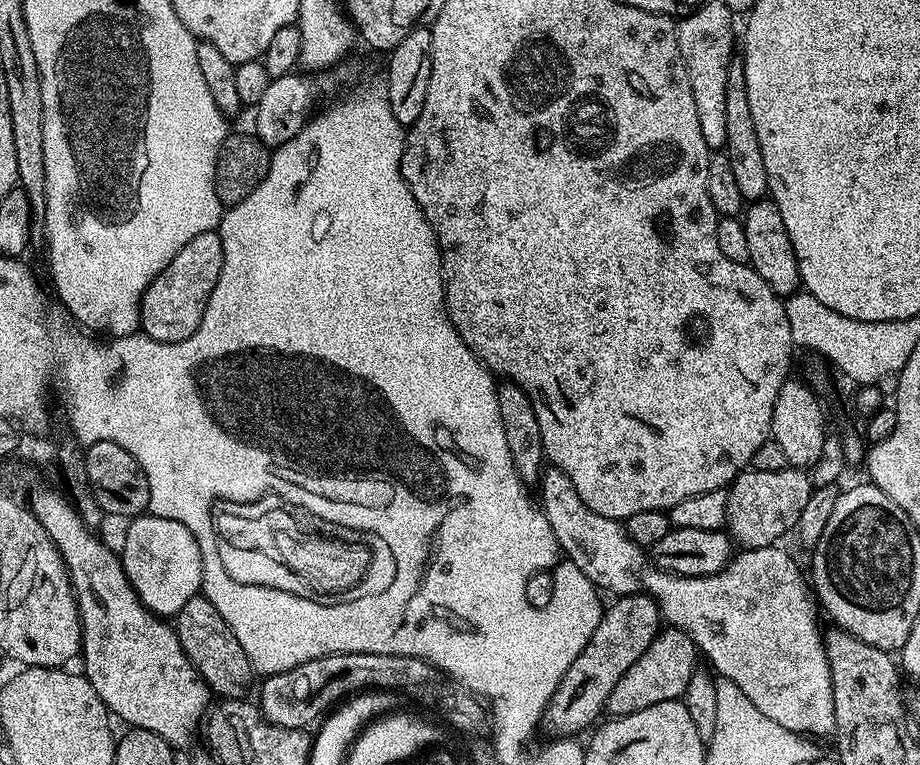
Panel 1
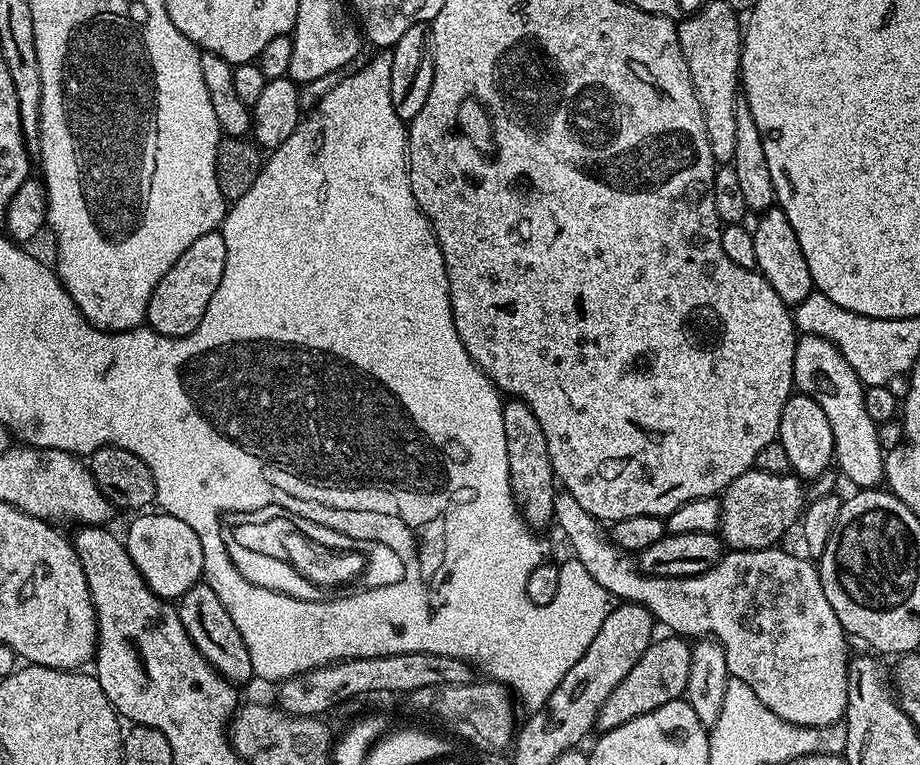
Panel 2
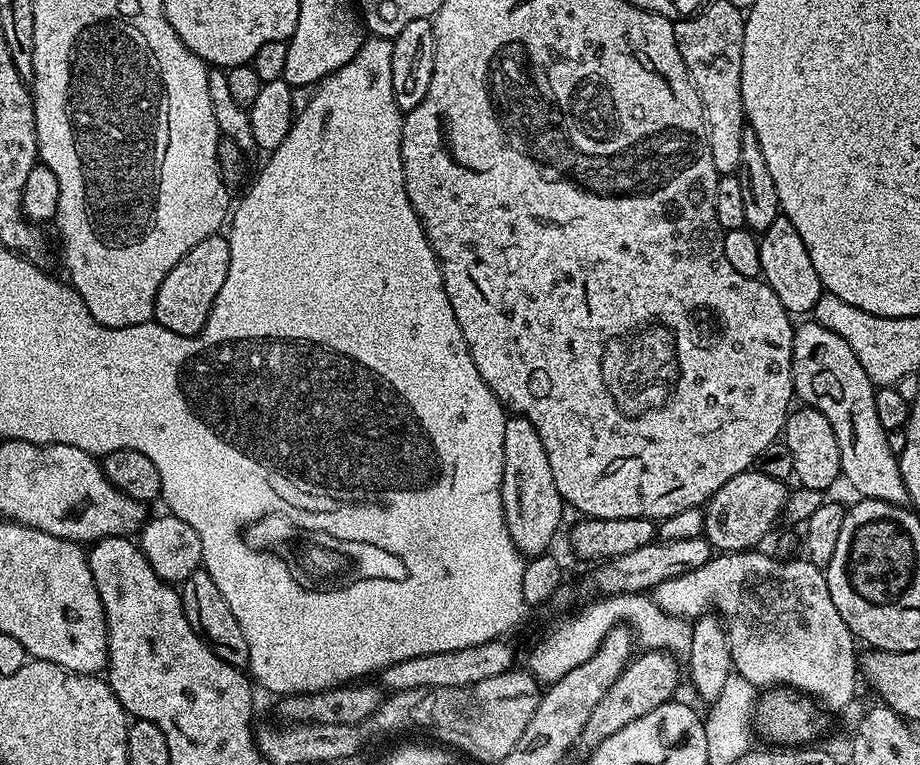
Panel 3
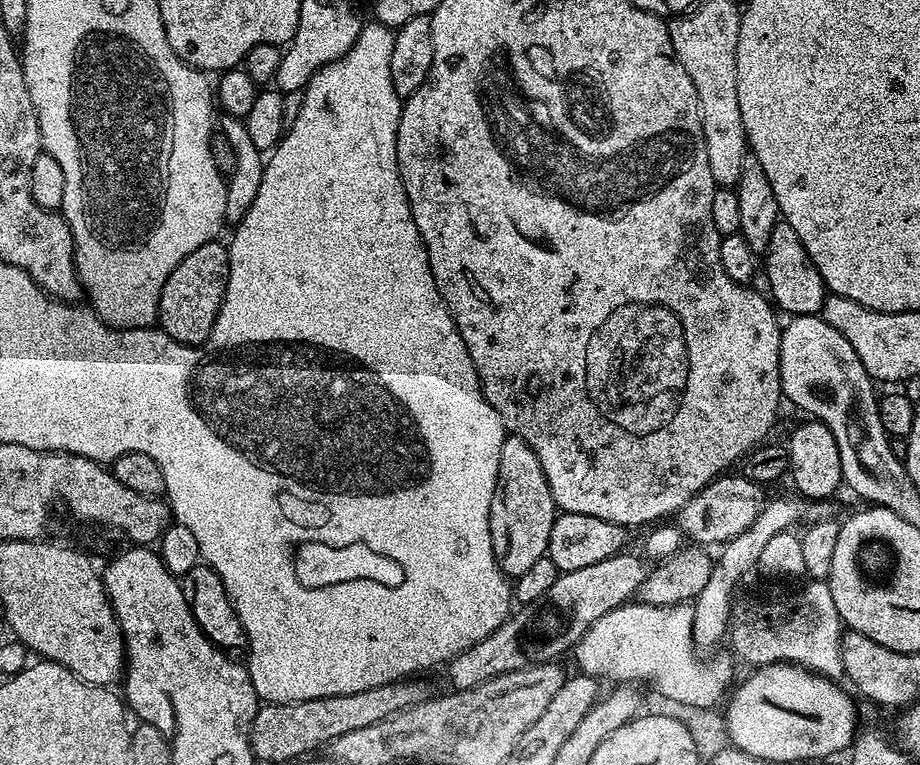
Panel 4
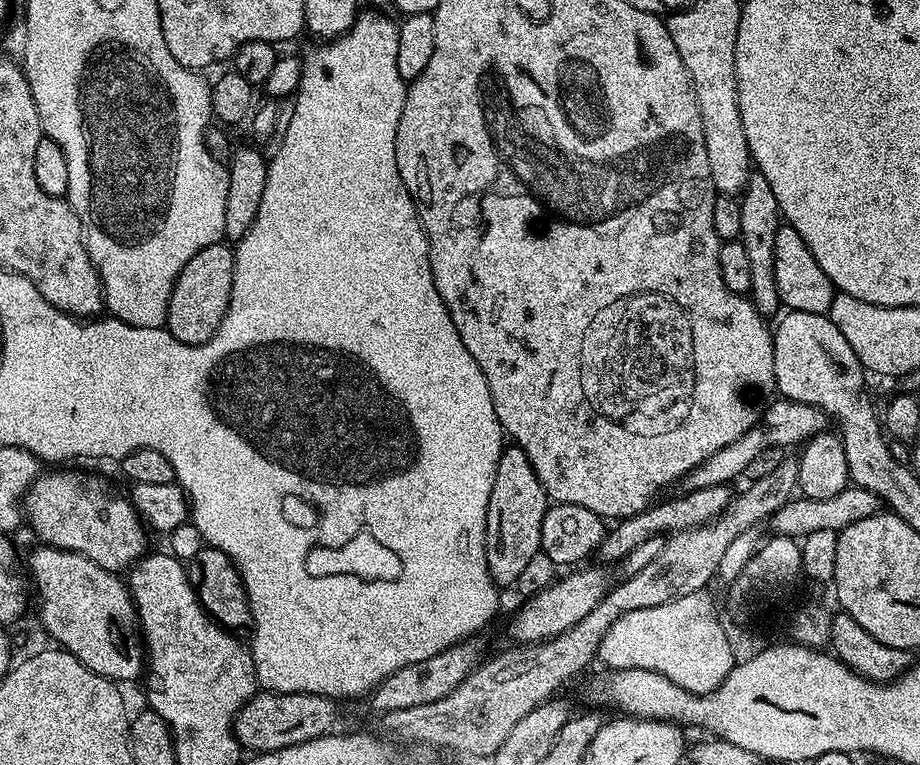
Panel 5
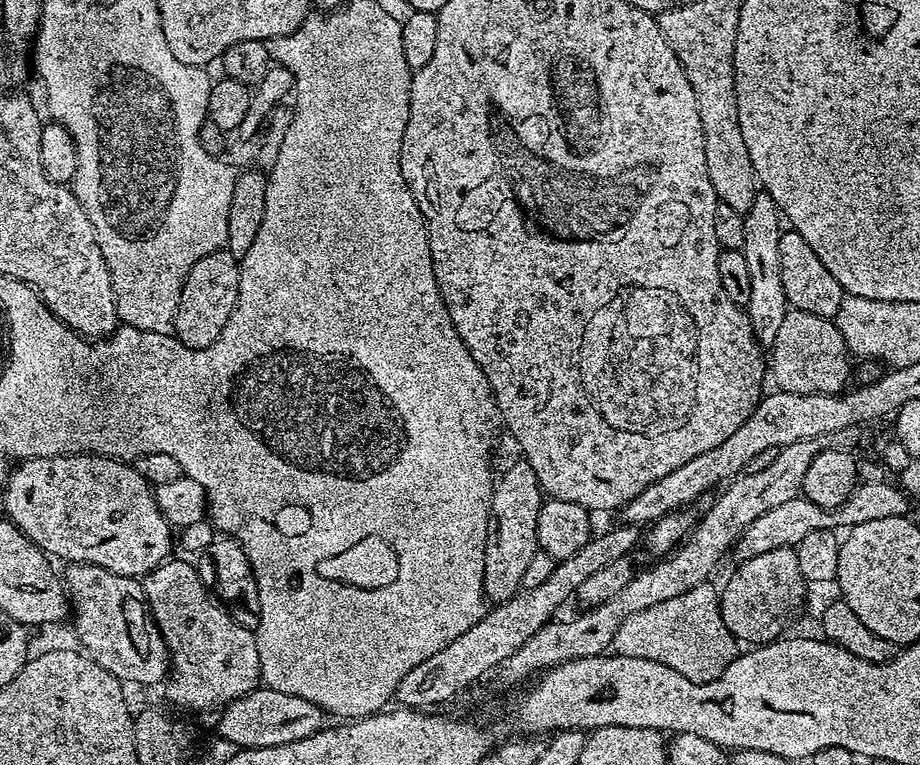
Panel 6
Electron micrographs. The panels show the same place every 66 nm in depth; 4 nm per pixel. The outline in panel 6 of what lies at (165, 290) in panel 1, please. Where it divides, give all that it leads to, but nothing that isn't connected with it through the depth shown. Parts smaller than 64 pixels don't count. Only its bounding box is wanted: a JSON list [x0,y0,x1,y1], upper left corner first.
[172,250,240,350]

